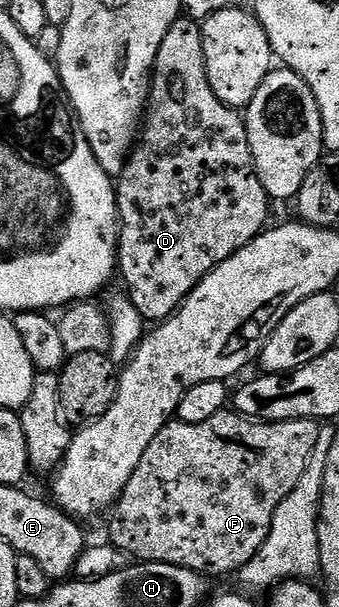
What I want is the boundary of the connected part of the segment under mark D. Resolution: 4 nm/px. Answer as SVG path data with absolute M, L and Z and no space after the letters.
M181 17L166 33L166 37L156 54L156 63L152 66L146 114L142 119L142 130L139 132L138 142L133 146L132 154L128 156L128 163L115 180L114 186L116 188L116 213L118 216L118 275L119 278L124 278L124 283L128 286L126 297L146 321L169 319L179 309L185 297L215 267L222 265L222 261L226 261L234 253L238 253L238 249L242 249L256 235L265 230L266 224L269 222L267 219L270 200L266 189L262 189L262 181L256 175L256 166L252 164L252 150L248 144L248 125L245 116L237 108L227 107L216 96L214 89L210 89L210 81L206 77L206 65L204 64L204 32L197 20Z

